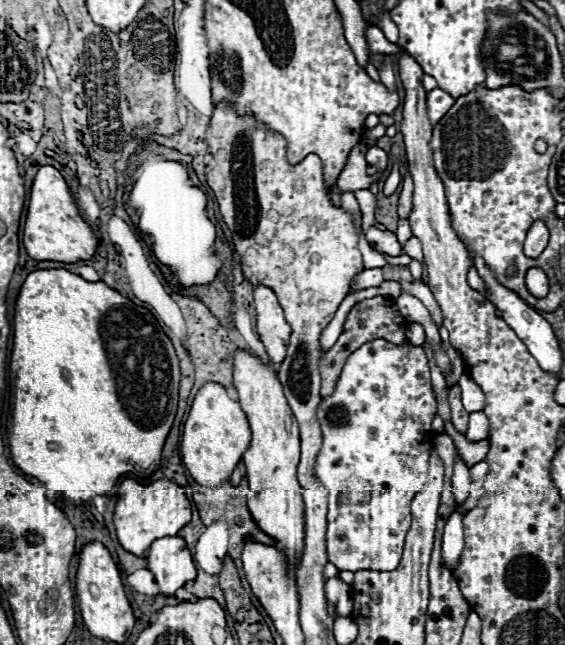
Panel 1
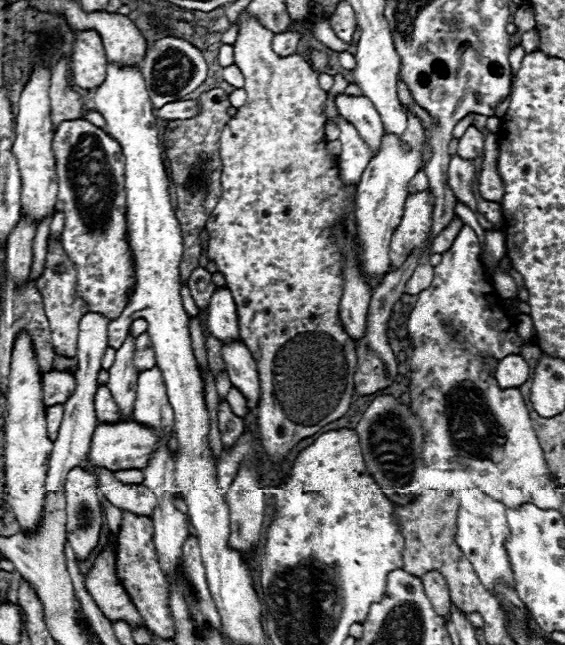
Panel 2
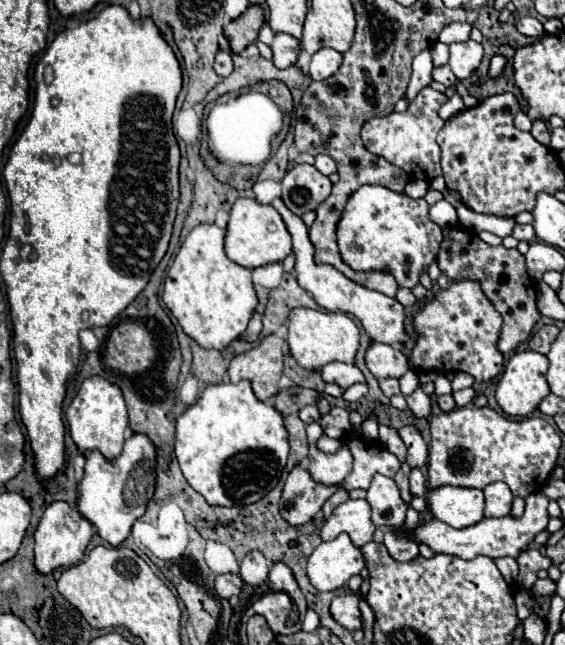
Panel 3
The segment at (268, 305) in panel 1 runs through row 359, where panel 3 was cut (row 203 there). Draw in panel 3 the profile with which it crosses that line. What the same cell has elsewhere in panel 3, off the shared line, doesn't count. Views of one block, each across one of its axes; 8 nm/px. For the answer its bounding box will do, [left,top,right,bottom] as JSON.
[272,198,406,344]

